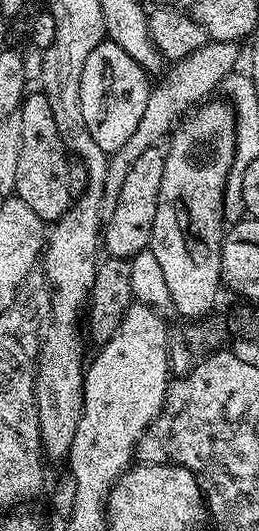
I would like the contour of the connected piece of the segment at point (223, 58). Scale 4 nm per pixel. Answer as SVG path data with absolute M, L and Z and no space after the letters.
M206 41L203 48L191 52L183 60L172 63L164 73L165 83L162 86L154 85L149 91L147 108L143 108L143 117L135 127L135 132L131 132L131 140L123 144L123 148L112 151L108 155L107 176L105 177L104 201L109 204L116 203L119 192L123 188L123 180L127 180L127 172L131 172L131 167L147 148L161 146L173 133L182 117L188 115L198 104L204 103L210 97L213 89L220 87L225 79L238 69L237 61L241 54L238 43L235 42L215 42Z

